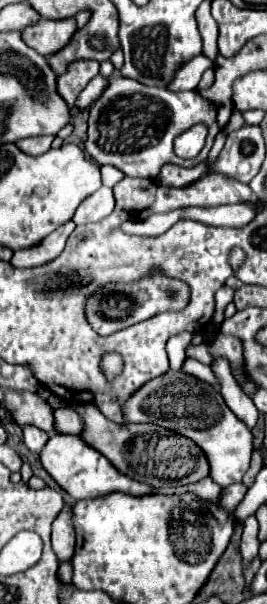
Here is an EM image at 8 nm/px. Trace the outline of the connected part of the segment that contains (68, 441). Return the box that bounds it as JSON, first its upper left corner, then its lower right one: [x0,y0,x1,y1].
[40,432,222,500]

